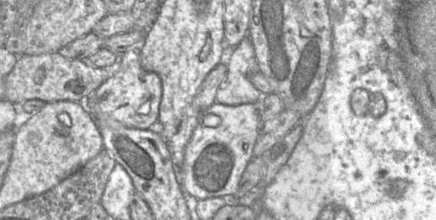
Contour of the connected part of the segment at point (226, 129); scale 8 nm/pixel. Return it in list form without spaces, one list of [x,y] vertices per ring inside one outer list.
[[[214,102],[203,111],[178,169],[185,194],[196,200],[237,196],[241,176],[253,158],[253,148],[262,124],[257,103],[228,106]]]

